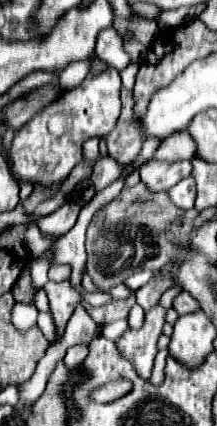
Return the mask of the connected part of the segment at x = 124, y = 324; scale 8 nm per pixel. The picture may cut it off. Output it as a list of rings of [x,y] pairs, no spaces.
[[[125,318],[105,324],[101,327],[100,333],[102,333],[106,339],[110,339],[110,341],[118,341],[128,329],[128,321],[127,318]]]

